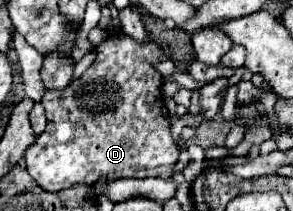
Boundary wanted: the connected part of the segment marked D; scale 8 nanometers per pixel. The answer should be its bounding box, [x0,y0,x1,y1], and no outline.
[25,31,179,191]

